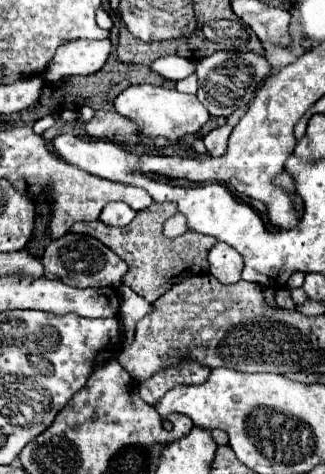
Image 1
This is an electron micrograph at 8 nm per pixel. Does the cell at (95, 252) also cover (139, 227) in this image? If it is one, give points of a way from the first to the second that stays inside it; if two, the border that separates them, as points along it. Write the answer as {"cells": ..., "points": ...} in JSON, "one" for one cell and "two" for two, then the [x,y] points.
{"cells":"two","points":[[69,233],[78,233],[97,238],[124,260],[128,264],[129,270],[122,280],[123,283]]}

